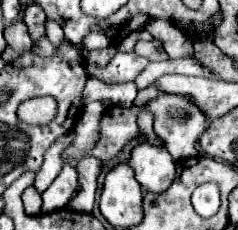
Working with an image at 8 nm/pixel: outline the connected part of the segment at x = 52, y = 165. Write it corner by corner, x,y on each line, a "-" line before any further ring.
74,130
66,132
58,140
54,140
54,144
50,146
50,150
46,152
44,166
40,168
40,172
36,176
36,182
34,182
34,186
38,188
38,192
44,192
52,184
52,180
60,174
60,170
62,170
62,154
74,142
74,138
76,138

